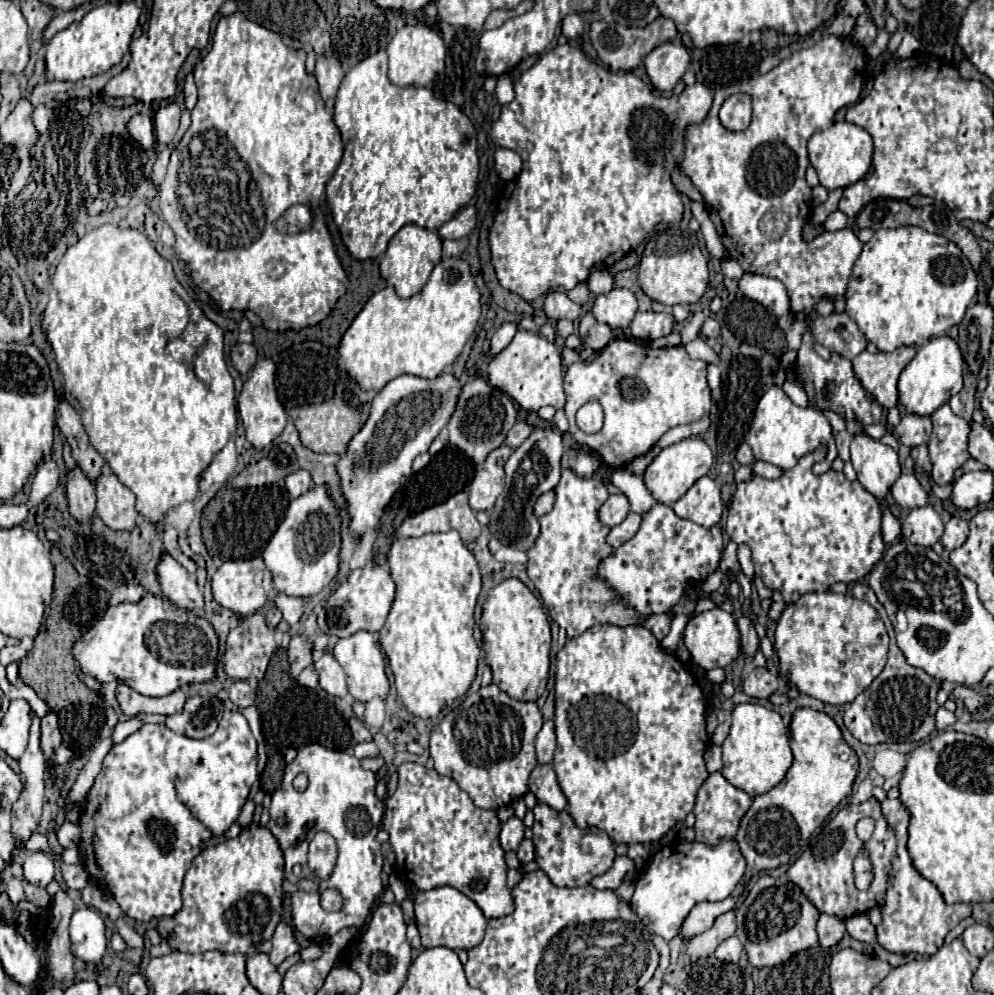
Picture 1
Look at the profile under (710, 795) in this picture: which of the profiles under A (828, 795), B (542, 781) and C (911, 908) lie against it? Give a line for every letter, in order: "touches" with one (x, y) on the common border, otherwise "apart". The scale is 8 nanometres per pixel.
A: touches (741, 818)
B: apart
C: apart

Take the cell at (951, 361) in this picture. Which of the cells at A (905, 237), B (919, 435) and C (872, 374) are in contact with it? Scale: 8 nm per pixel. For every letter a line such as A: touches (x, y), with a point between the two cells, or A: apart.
A: touches (931, 339)
B: touches (917, 414)
C: touches (899, 376)

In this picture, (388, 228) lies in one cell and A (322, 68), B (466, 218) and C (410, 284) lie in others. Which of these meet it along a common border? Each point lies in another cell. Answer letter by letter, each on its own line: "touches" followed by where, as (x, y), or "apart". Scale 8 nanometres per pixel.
A: touches (338, 89)
B: touches (451, 217)
C: touches (401, 228)

